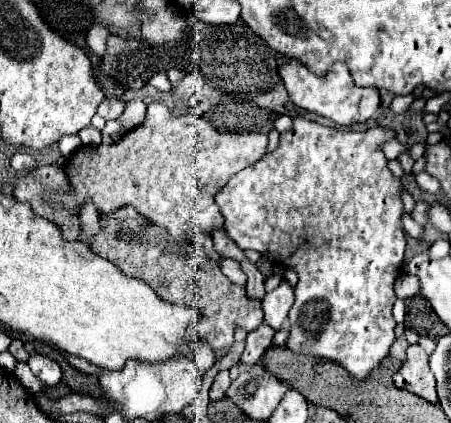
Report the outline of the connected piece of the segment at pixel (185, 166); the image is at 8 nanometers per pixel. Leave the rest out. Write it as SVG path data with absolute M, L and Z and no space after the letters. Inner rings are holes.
M151 104L151 106L147 108L147 122L145 122L141 128L135 128L135 130L127 132L121 140L117 140L117 142L113 142L113 144L109 144L109 146L105 146L105 144L101 144L101 146L81 146L81 148L67 160L67 164L65 164L65 168L63 168L63 170L65 170L65 178L67 178L67 182L71 184L71 190L69 190L67 194L65 194L65 192L63 192L63 194L57 194L57 192L55 192L53 198L49 198L49 202L53 202L53 206L61 206L61 208L65 208L65 210L69 210L69 212L73 212L73 214L79 214L81 208L83 208L87 202L93 202L95 208L97 208L97 212L99 212L99 216L113 216L119 208L123 208L123 206L133 206L133 208L135 208L143 218L147 218L151 224L165 228L169 244L171 244L175 250L181 250L181 246L187 246L187 242L191 242L191 240L193 240L195 236L199 236L201 232L213 238L213 232L215 232L215 230L225 230L221 210L219 210L219 206L215 204L215 196L217 196L217 192L219 192L239 170L247 168L249 164L255 164L259 158L263 158L265 148L267 148L267 134L259 134L259 132L217 132L217 128L215 128L211 122L207 122L207 120L203 120L203 118L199 118L199 116L187 116L187 114L183 114L183 116L173 118L173 116L169 114L169 108L167 108L165 104Z

